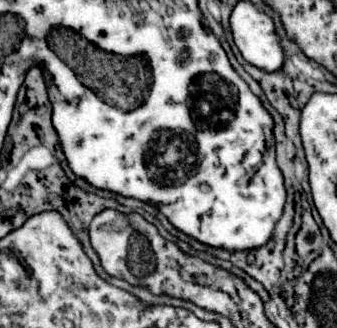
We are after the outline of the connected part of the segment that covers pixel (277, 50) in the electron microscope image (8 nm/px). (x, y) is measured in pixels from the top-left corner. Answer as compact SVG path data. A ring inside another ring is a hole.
M239 2L231 14L231 30L243 58L259 70L279 72L285 62L273 20L251 2Z

